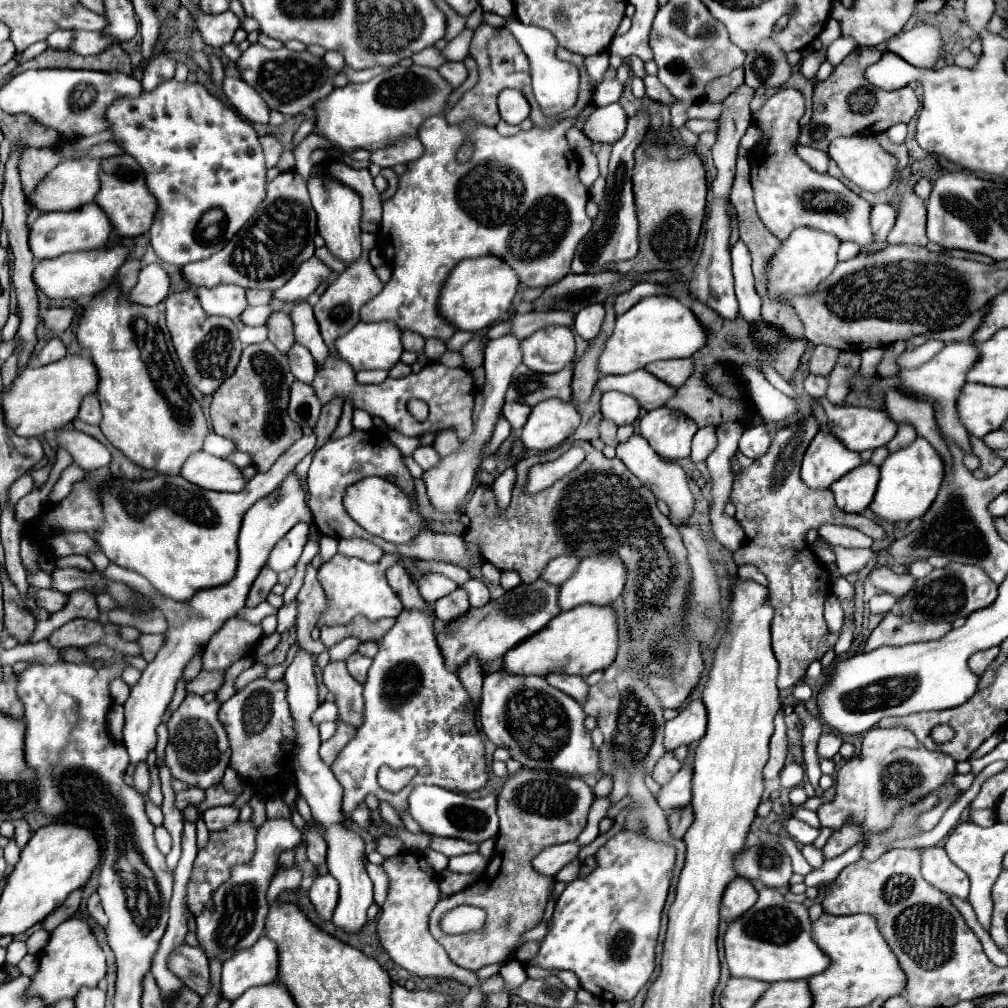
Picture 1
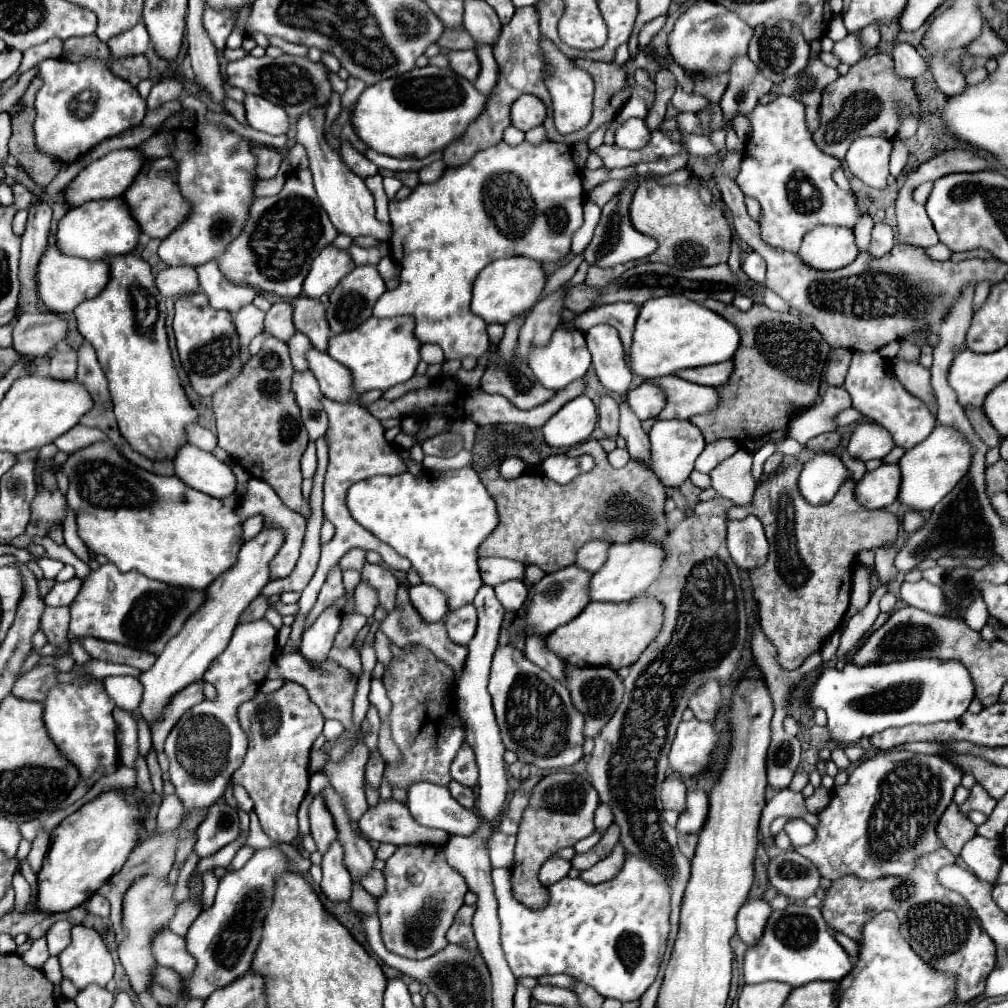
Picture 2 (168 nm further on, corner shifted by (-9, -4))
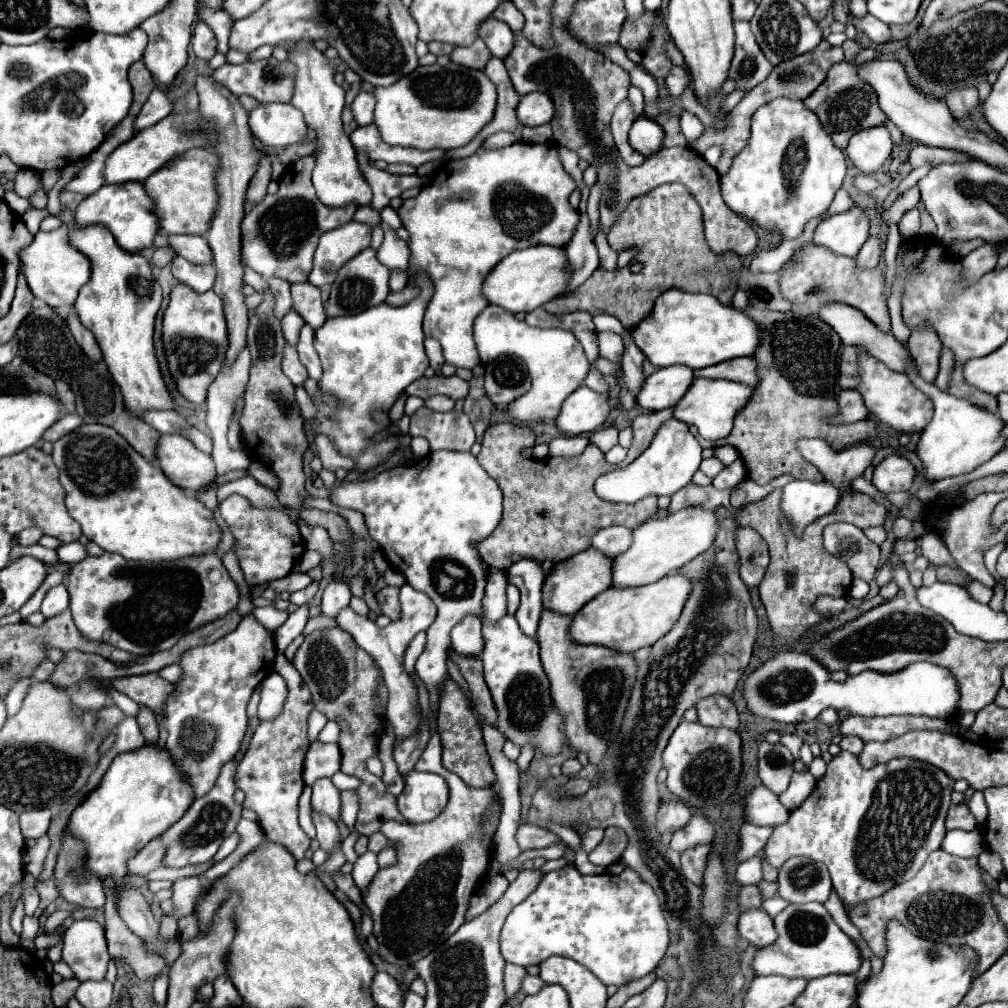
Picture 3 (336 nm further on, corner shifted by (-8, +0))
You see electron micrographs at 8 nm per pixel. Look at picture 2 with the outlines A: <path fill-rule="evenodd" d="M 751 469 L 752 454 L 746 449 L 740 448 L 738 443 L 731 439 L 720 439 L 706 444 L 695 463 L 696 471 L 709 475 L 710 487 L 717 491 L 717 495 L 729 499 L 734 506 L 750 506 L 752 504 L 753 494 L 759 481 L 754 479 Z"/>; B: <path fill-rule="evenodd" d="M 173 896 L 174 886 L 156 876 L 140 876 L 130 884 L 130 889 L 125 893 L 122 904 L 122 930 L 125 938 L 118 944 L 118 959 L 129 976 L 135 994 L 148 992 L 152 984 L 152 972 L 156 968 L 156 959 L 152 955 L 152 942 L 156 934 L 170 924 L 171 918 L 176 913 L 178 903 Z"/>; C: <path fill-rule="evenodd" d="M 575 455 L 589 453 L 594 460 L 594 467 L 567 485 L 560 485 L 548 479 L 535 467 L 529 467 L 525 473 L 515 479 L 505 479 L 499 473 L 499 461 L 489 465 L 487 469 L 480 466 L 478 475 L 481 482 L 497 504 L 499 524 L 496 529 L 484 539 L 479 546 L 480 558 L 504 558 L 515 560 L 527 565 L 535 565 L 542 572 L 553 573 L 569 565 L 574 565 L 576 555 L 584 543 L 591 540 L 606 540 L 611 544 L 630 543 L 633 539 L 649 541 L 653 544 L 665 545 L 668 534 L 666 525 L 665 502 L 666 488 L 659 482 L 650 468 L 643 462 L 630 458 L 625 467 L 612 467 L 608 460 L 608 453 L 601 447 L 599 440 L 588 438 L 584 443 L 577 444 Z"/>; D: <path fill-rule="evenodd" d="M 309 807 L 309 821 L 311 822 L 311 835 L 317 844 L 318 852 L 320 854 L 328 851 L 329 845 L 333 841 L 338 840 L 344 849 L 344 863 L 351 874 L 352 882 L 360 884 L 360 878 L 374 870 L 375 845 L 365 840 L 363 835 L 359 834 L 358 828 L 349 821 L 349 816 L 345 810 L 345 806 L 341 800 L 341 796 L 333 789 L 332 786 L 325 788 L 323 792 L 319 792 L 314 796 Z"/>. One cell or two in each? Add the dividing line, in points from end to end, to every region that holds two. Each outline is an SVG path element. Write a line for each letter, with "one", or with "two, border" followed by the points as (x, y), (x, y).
A: two, border (739, 447), (724, 459), (708, 474)
B: one
C: one
D: two, border (322, 792), (321, 795), (325, 805), (334, 820), (338, 839)

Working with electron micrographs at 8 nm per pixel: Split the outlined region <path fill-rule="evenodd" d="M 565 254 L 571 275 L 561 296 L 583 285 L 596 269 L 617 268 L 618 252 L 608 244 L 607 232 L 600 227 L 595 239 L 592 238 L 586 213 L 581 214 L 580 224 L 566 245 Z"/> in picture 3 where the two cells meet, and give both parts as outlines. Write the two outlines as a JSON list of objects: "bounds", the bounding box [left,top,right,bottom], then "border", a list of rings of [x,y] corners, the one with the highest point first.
[{"bounds":[561,214,599,296],"border":[[[581,214],[580,224],[572,239],[565,247],[565,254],[570,266],[570,278],[561,296],[568,295],[599,269],[599,255],[594,238],[591,237],[587,214]]]},{"bounds":[594,228,618,270],"border":[[[599,228],[598,234],[594,240],[599,255],[599,268],[605,270],[613,270],[617,268],[618,252],[616,252],[615,249],[612,249],[612,246],[608,244],[607,232],[604,228]]]}]

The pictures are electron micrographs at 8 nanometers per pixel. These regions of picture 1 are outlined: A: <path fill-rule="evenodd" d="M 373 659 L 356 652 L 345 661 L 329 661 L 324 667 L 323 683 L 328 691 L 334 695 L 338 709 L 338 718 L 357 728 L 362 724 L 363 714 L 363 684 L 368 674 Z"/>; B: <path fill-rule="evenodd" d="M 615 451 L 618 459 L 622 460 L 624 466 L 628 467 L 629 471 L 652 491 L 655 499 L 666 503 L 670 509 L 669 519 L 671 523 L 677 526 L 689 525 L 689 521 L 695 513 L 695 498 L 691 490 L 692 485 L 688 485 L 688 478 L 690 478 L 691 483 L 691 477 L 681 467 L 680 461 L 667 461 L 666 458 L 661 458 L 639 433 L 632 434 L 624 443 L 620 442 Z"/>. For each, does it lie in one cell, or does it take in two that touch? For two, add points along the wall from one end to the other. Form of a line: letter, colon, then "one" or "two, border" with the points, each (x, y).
A: two, border (346, 662), (345, 665), (348, 672), (362, 684)
B: one

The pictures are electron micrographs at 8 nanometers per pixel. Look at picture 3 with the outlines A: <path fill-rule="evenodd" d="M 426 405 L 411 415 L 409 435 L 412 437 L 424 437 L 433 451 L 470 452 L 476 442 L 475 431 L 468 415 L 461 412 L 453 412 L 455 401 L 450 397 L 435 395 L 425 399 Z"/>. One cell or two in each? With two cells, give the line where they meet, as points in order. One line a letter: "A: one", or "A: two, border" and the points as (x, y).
A: two, border (424, 406), (435, 411), (452, 412)

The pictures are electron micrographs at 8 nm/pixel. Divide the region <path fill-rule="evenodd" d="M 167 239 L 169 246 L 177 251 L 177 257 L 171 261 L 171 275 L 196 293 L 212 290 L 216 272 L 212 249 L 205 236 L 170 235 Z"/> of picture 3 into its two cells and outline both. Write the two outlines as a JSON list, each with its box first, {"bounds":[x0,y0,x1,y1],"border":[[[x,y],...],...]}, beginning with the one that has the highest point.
[{"bounds":[169,235,213,266],"border":[[[170,235],[169,246],[177,251],[177,256],[184,257],[189,263],[200,266],[213,264],[212,249],[202,235]]]},{"bounds":[171,256,216,294],"border":[[[177,256],[171,261],[171,275],[179,281],[179,284],[188,285],[196,293],[202,294],[212,290],[216,272],[213,264],[200,266]]]}]

